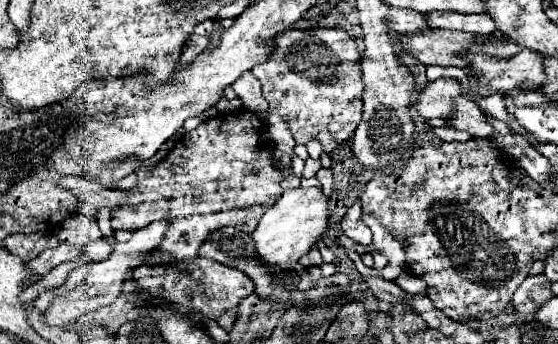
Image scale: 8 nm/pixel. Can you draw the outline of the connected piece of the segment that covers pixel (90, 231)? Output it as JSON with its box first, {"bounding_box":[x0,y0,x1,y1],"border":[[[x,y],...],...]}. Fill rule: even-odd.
{"bounding_box":[57,213,101,249],"border":[[[75,213],[71,217],[67,217],[67,221],[61,223],[59,231],[57,231],[59,241],[83,249],[85,245],[97,241],[101,237],[101,231],[97,227],[97,219],[95,217],[85,217],[81,213]]]}

